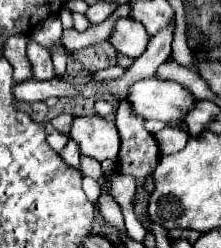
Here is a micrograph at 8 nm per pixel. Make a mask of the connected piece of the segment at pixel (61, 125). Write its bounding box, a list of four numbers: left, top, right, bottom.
[51,113,75,135]

